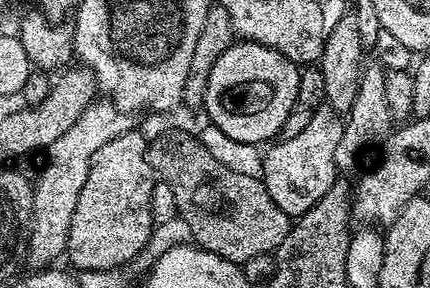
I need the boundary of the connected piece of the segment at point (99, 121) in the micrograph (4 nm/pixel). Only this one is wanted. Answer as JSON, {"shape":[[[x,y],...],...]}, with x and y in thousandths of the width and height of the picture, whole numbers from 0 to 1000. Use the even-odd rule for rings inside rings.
{"shape":[[[253,354],[207,361],[158,451],[130,493],[121,493],[102,521],[107,573],[77,628],[79,743],[70,767],[70,826],[65,837],[65,903],[81,934],[95,938],[123,920],[126,903],[153,872],[163,760],[177,729],[177,688],[186,688],[186,660],[195,660],[195,632],[205,622],[205,590],[214,576],[214,549],[233,507],[260,493],[279,465],[305,455],[305,392],[281,389]]]}

